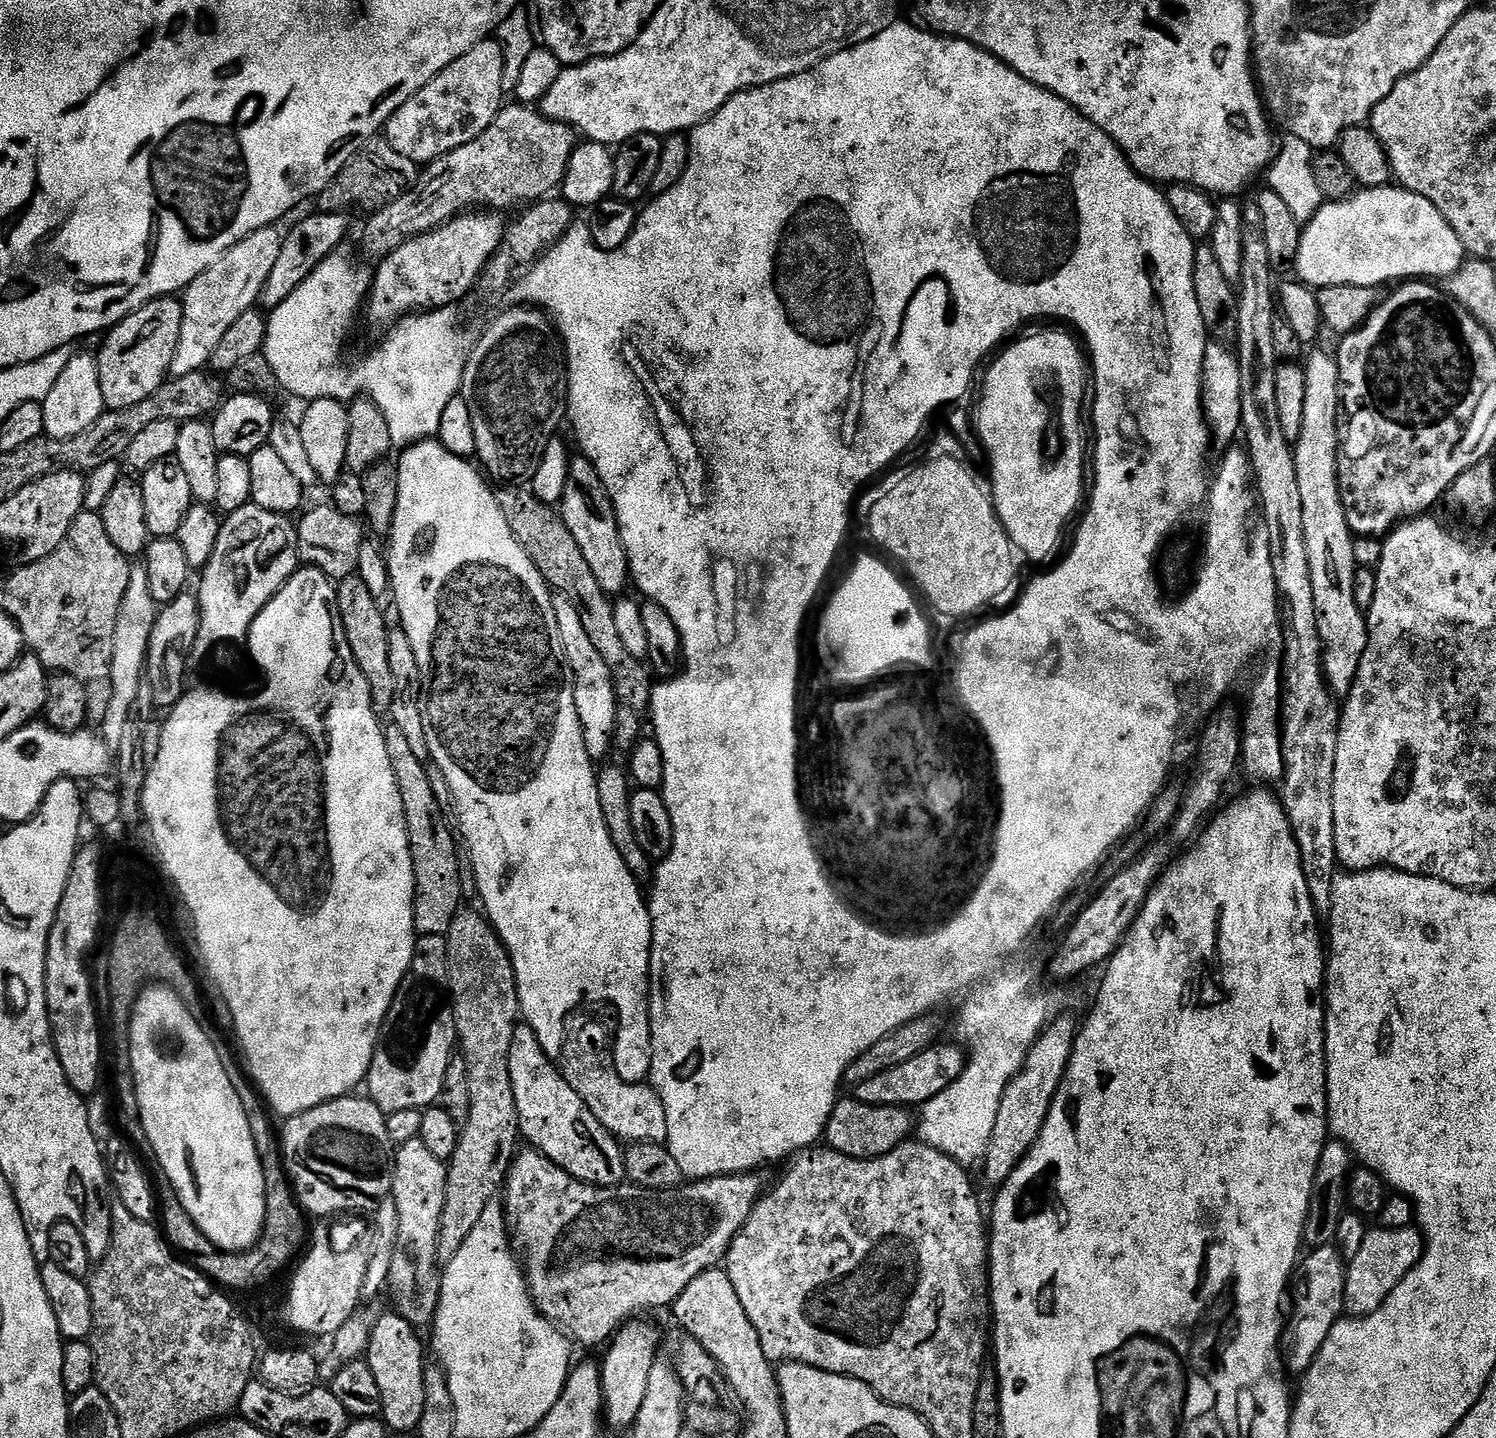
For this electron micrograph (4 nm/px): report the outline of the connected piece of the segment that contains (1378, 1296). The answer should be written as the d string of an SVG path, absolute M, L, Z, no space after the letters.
M1383 1226L1373 1227L1366 1234L1358 1254L1347 1261L1347 1274L1345 1276L1345 1304L1344 1312L1349 1317L1368 1316L1390 1298L1394 1286L1414 1270L1414 1266L1424 1253L1424 1234L1419 1227L1390 1230Z

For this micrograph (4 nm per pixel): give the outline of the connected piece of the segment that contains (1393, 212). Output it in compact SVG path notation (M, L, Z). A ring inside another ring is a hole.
M1399 186L1357 190L1345 200L1325 202L1311 221L1303 225L1294 269L1301 281L1313 290L1326 286L1362 286L1380 288L1384 284L1404 282L1409 278L1447 278L1464 265L1464 244L1454 234L1450 222L1438 214L1438 206Z

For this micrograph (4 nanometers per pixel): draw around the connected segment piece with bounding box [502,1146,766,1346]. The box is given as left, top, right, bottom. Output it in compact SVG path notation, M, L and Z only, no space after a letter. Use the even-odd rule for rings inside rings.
M528 1146L525 1149L525 1152L524 1149L517 1151L516 1159L512 1161L507 1181L502 1189L508 1227L514 1233L514 1244L522 1257L523 1267L526 1269L528 1293L536 1303L540 1315L563 1329L577 1345L579 1345L578 1343L607 1345L612 1337L624 1327L625 1323L637 1314L644 1314L647 1308L665 1307L664 1309L667 1309L675 1304L676 1299L682 1294L682 1290L686 1290L686 1286L690 1286L690 1282L694 1282L694 1278L698 1278L698 1274L717 1267L727 1257L734 1238L740 1233L742 1226L746 1226L754 1206L766 1191L763 1178L756 1172L737 1172L734 1176L711 1176L705 1180L685 1182L679 1188L671 1188L661 1192L639 1186L599 1188L593 1184L583 1184L581 1180L576 1180L570 1174L566 1174L566 1170L562 1170L562 1166L550 1162L550 1158L546 1158L535 1148Z

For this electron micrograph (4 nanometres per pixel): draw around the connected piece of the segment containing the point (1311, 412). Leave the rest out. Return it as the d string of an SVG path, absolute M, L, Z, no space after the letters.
M1312 352L1303 361L1306 374L1306 402L1302 413L1302 434L1294 441L1298 487L1302 493L1302 531L1306 534L1306 558L1310 558L1310 583L1314 586L1314 610L1318 614L1318 634L1324 661L1324 678L1328 689L1337 698L1347 698L1354 686L1358 666L1362 666L1362 654L1366 654L1368 621L1365 609L1354 602L1354 570L1358 567L1354 558L1356 540L1346 522L1344 503L1340 497L1338 470L1338 442L1340 441L1340 371L1335 355Z

